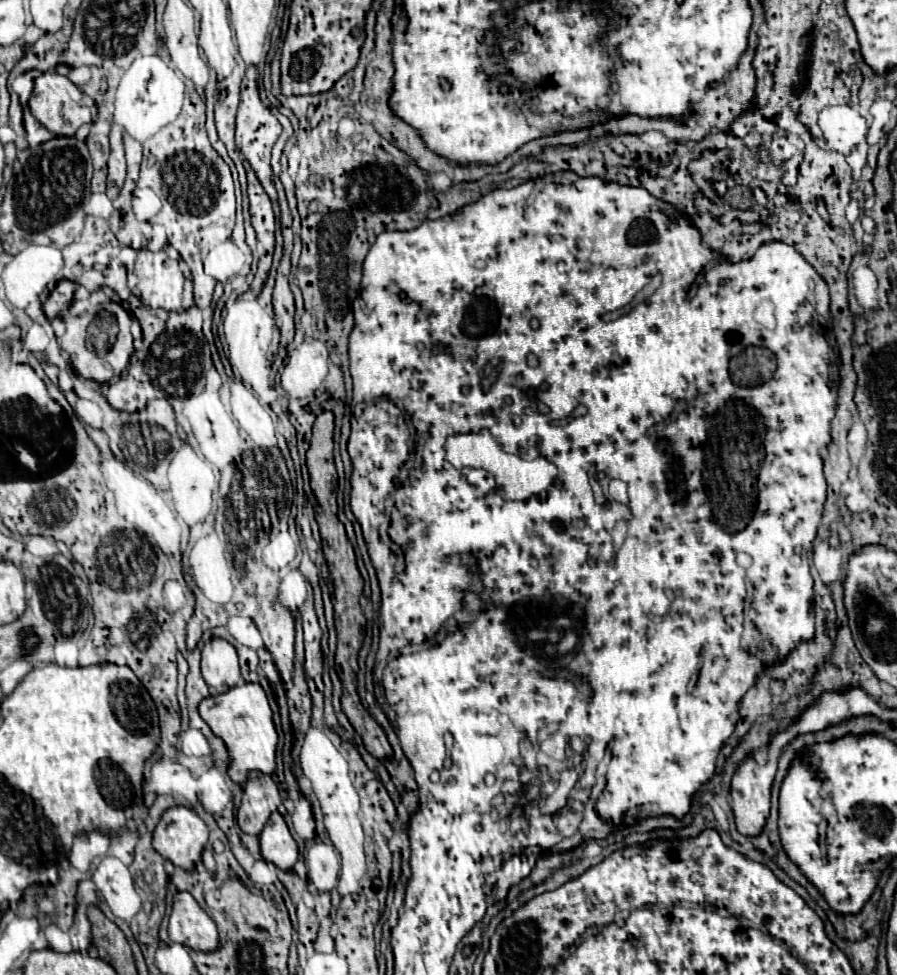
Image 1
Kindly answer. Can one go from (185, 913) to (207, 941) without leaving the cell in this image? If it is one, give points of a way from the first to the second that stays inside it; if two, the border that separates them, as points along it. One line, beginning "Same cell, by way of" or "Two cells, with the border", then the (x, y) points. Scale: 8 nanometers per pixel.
Same cell, by way of (187, 925), (205, 935)

